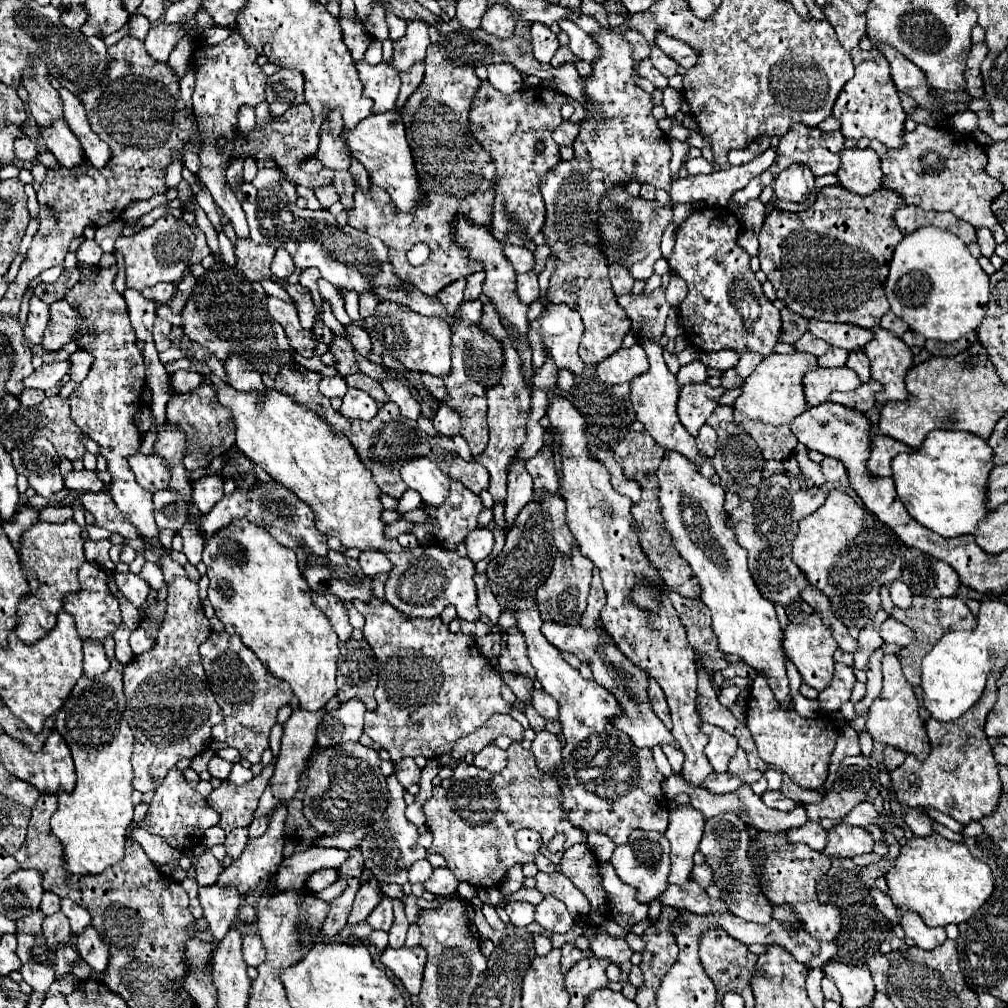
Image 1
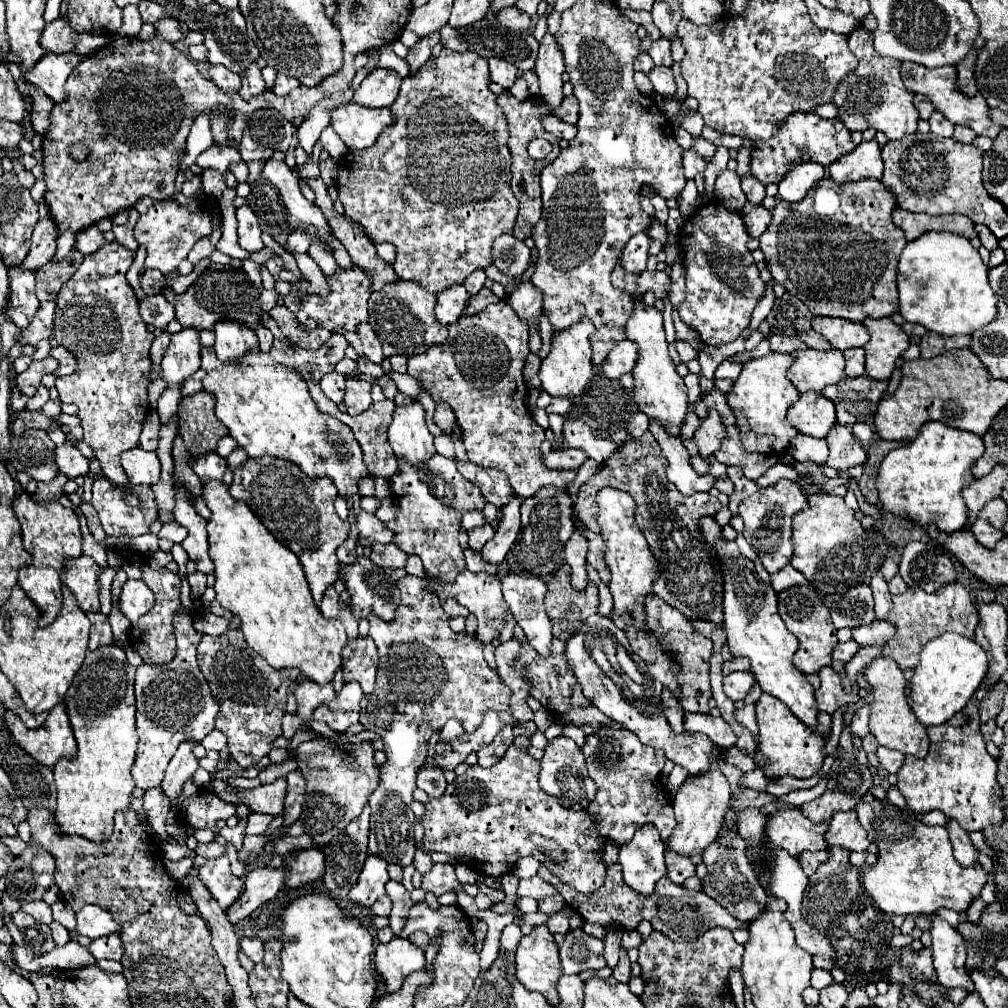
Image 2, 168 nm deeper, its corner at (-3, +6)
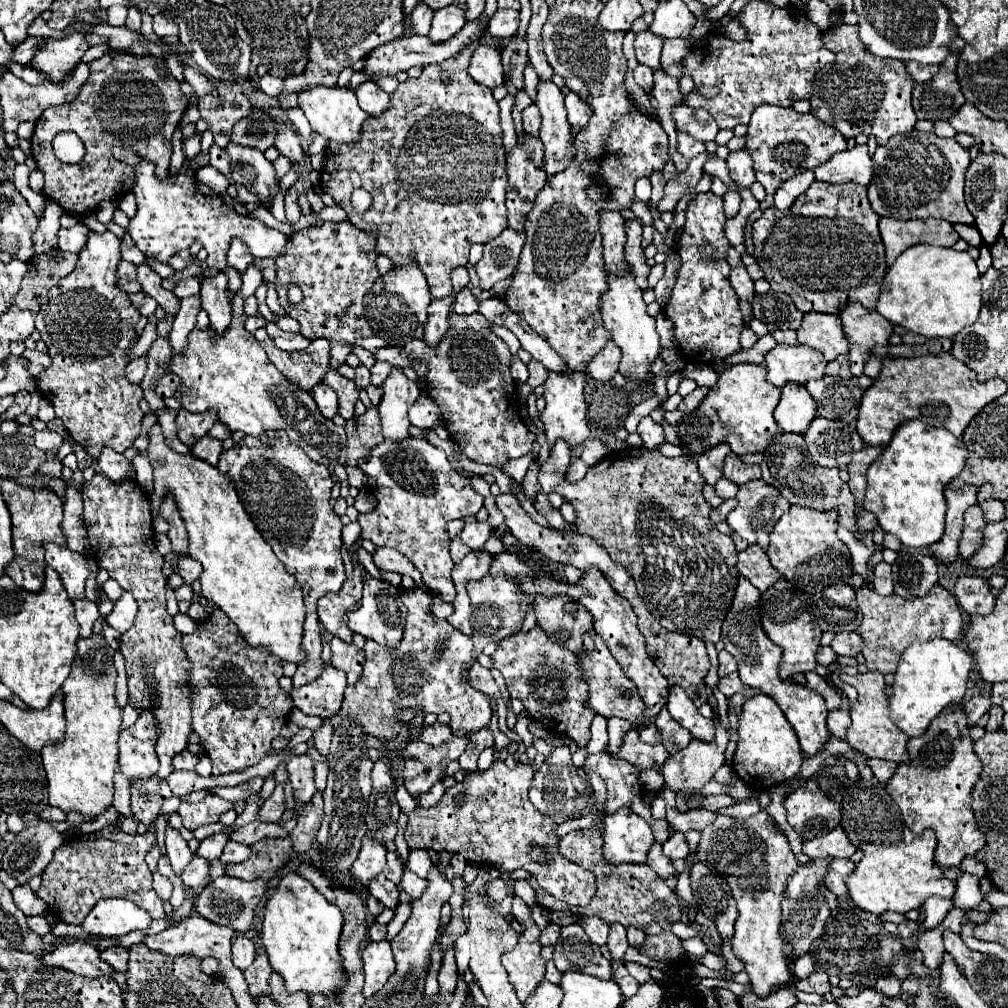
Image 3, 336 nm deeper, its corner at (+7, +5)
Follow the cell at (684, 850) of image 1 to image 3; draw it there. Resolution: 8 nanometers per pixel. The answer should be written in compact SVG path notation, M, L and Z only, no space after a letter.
M717 723L717 733L715 733L715 741L713 743L705 743L705 741L697 741L691 739L691 743L677 751L675 755L671 755L665 765L663 765L663 777L665 777L665 785L681 799L687 801L689 809L701 809L701 801L703 795L697 795L695 791L699 791L703 785L707 785L715 771L725 763L725 749L729 745L729 733Z

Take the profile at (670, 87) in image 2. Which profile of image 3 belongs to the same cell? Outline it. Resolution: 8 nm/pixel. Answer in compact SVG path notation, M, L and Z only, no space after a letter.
M657 69L655 75L653 75L653 91L651 91L651 95L659 103L655 115L657 115L659 123L663 125L663 129L669 135L669 143L671 143L669 145L669 153L673 157L675 169L677 169L677 173L683 173L687 169L689 161L685 157L681 159L679 153L677 153L677 129L675 129L675 123L671 119L671 107L677 105L677 103L685 103L685 99L679 95L679 83L677 83L677 79L669 77L663 69Z

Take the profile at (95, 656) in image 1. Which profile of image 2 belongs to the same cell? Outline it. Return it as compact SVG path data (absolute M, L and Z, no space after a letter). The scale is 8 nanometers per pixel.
M87 612L91 620L91 636L89 636L89 648L97 650L99 646L113 644L113 634L109 626L109 618L101 612Z

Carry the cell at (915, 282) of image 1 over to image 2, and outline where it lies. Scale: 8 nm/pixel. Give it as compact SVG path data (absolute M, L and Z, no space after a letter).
M929 232L909 242L899 258L899 312L911 324L921 324L941 336L973 334L995 314L995 294L987 280L989 268L967 238L949 232Z

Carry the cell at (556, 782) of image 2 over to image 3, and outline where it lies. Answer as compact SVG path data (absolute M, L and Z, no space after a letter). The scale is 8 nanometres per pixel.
M559 745L551 751L545 763L535 771L531 789L529 789L531 803L545 815L549 815L555 823L565 823L569 819L583 817L593 807L593 787L587 781L587 775L581 767L575 767L571 761L571 751L565 745Z

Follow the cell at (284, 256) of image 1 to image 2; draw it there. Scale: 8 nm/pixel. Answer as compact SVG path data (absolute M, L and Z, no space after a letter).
M291 230L287 238L287 246L291 252L307 252L309 250L309 236L303 230Z

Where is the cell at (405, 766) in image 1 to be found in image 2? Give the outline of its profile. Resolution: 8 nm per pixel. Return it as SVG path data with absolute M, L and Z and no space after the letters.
M423 766L421 772L417 774L417 788L425 790L429 796L441 796L447 788L447 782L445 782L445 776L443 772L439 772L435 766Z

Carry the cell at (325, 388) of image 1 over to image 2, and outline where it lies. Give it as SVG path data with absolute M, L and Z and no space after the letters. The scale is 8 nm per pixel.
M331 372L331 374L325 374L325 378L321 378L321 390L323 394L339 404L343 402L343 396L345 396L345 376L339 374L339 372Z

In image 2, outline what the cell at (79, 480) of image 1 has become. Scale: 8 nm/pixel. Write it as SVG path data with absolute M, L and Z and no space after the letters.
M71 440L55 448L55 460L57 460L59 470L67 474L69 478L85 476L89 472L89 460L79 452L79 448Z

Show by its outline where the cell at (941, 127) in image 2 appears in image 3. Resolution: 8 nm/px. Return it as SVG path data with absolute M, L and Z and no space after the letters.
M933 121L933 133L939 137L955 137L955 129L947 121Z

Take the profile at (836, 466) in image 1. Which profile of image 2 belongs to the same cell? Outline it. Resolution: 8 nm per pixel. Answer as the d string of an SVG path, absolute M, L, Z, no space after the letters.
M835 422L835 426L827 434L827 446L829 446L829 456L827 456L827 466L835 470L847 470L851 466L859 466L867 462L867 452L863 444L853 438L851 426Z

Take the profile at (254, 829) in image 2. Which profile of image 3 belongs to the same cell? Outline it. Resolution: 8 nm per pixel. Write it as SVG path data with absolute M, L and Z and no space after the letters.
M277 785L275 791L269 795L269 799L265 801L265 805L259 809L257 813L257 821L263 823L275 823L285 811L285 803L283 803L283 785Z

